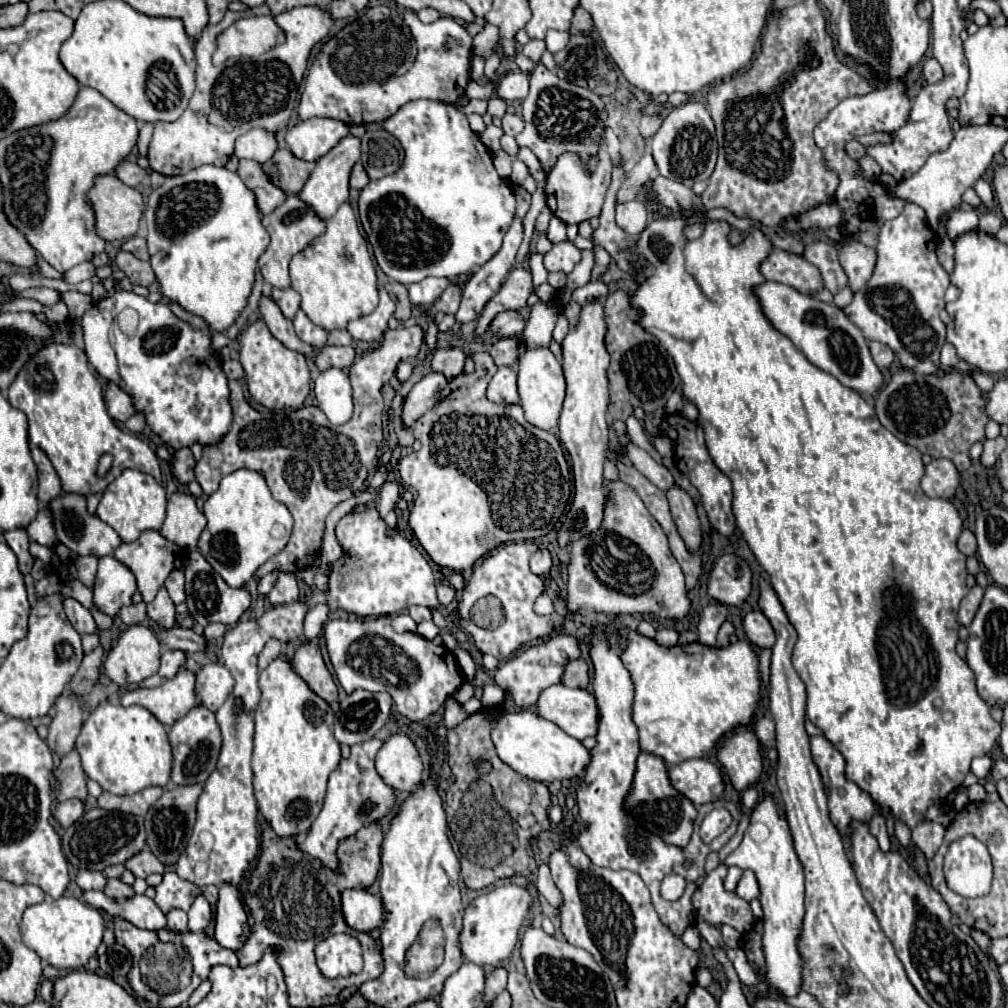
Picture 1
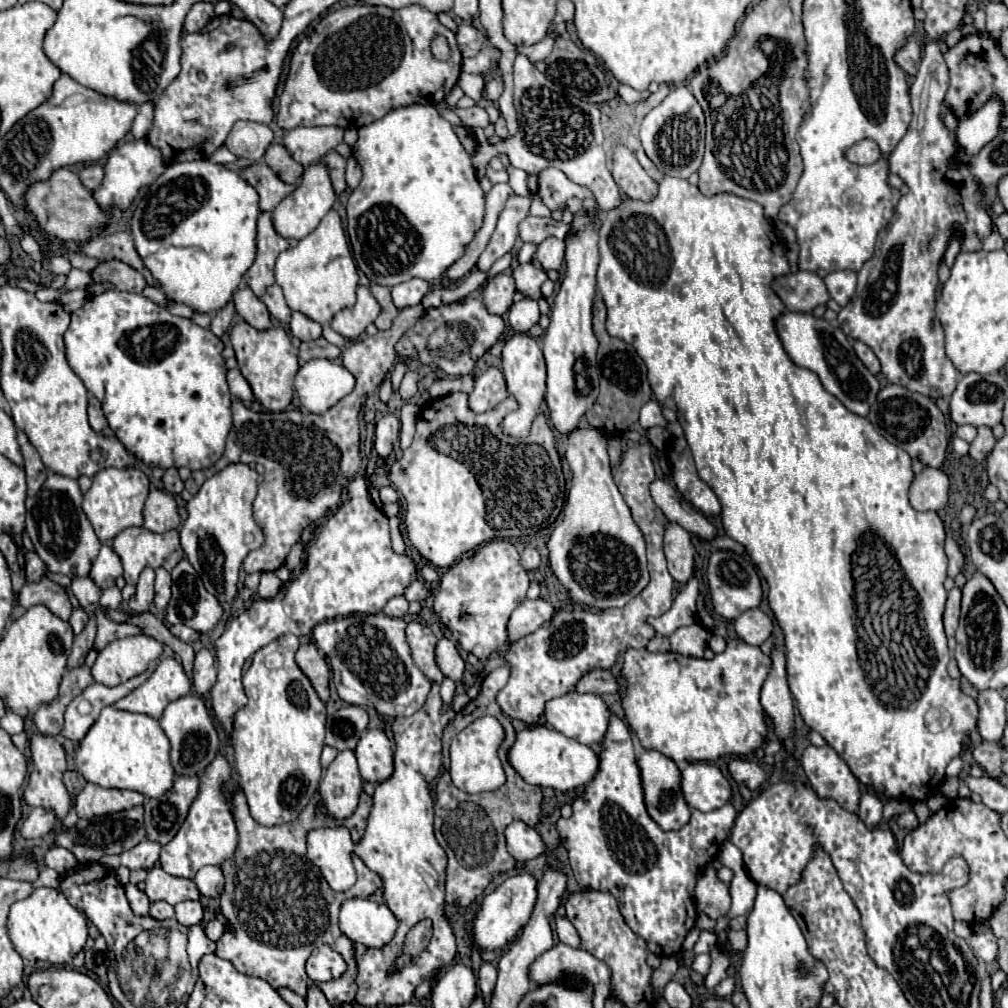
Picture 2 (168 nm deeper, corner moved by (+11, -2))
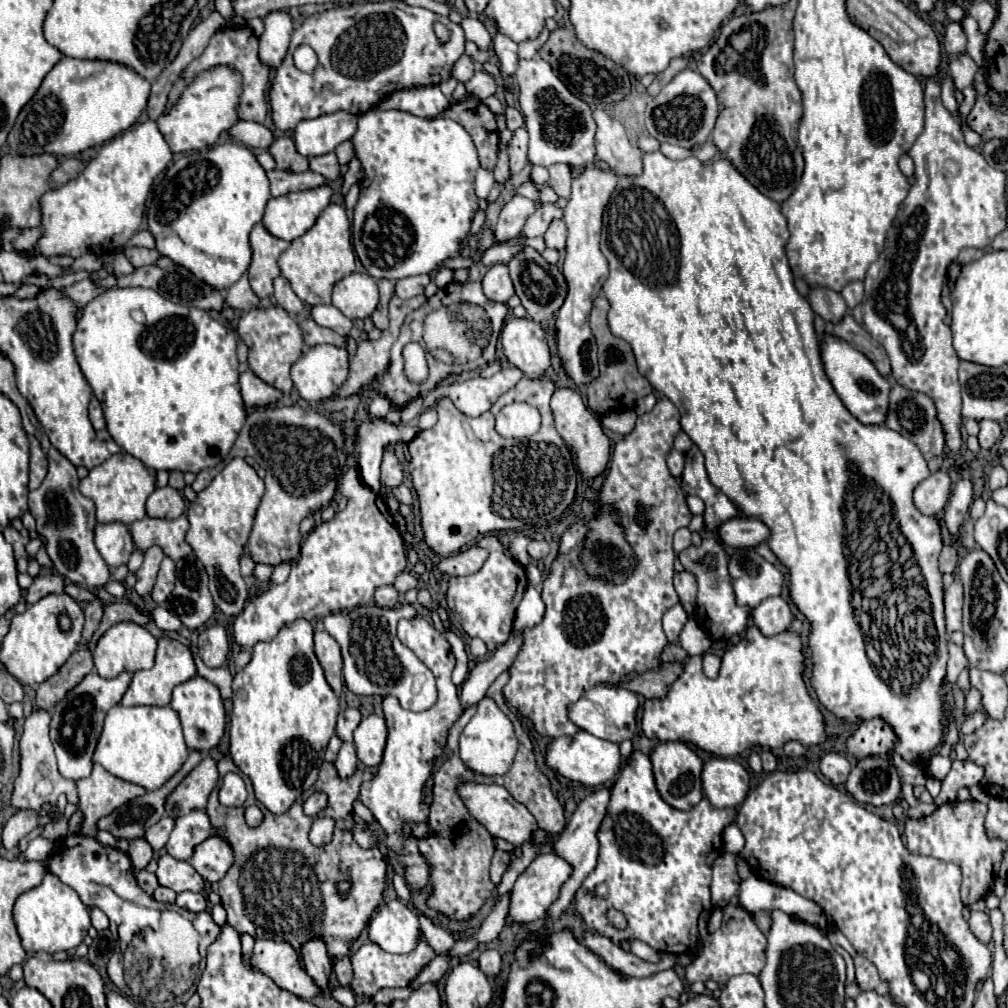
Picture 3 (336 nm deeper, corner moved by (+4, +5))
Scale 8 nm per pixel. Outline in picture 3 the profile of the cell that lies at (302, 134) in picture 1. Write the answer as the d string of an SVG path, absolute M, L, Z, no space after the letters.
M350 112L324 114L314 120L302 120L294 130L294 142L302 156L322 156L334 152L334 148L350 140L356 132L358 116Z

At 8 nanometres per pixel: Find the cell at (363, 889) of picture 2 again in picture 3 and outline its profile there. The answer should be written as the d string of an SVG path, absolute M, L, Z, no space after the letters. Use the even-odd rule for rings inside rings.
M222 756L220 760L218 760L218 772L220 772L220 776L224 776L224 774L228 774L228 772L236 772L236 774L240 774L244 780L246 780L246 786L248 786L248 800L246 800L246 804L244 806L240 806L240 808L228 808L228 806L222 806L220 802L218 802L218 788L220 786L216 786L214 790L212 790L212 794L210 794L210 800L208 800L208 806L206 806L206 812L208 812L208 816L210 816L210 822L212 822L212 826L224 836L224 838L228 838L230 840L230 844L232 844L232 848L234 848L234 864L230 866L230 870L226 872L226 876L222 878L222 880L218 880L218 882L214 882L212 884L212 890L222 898L222 906L224 906L224 910L228 912L228 924L232 924L232 928L236 928L240 934L250 934L250 936L254 936L254 938L270 938L270 940L288 940L296 950L300 950L300 946L306 942L306 940L310 940L310 938L316 938L316 936L322 936L322 940L326 942L326 946L328 946L328 954L334 958L334 972L336 972L336 976L338 976L338 982L342 984L342 986L348 986L350 984L350 980L352 980L352 966L350 966L350 944L360 936L360 932L362 932L362 928L368 924L368 918L370 918L370 914L374 912L374 908L380 904L380 900L382 900L382 890L384 890L384 880L386 880L386 862L384 862L384 858L382 858L382 852L378 850L378 848L372 848L372 850L364 850L364 848L360 848L356 842L354 842L354 838L352 838L352 826L354 826L354 818L352 818L352 804L354 804L354 800L358 798L358 788L360 788L360 784L362 784L362 780L366 780L364 778L364 774L370 774L368 770L356 770L350 778L340 778L338 776L338 772L336 772L336 766L332 764L332 762L324 762L322 766L320 766L320 772L318 772L318 780L316 780L316 784L312 786L312 790L324 790L326 794L328 794L328 806L326 806L326 810L324 812L338 812L338 826L334 828L334 834L332 834L332 840L328 842L328 844L324 844L324 846L314 846L312 842L310 842L310 838L308 838L308 832L310 832L310 828L312 828L312 824L314 824L314 818L310 818L310 816L306 816L304 812L302 812L302 800L296 800L292 806L290 806L290 810L288 812L284 812L284 814L272 814L272 812L268 812L258 800L256 800L256 796L254 796L254 792L252 792L252 786L250 786L250 780L232 764L232 760L230 760L230 756ZM252 804L256 804L262 812L264 812L264 822L258 826L258 828L248 828L246 826L246 822L244 822L244 810L248 808L248 806L252 806ZM346 874L350 874L350 880L352 880L352 896L348 896L348 900L340 900L340 896L336 896L336 880L344 880L344 876Z

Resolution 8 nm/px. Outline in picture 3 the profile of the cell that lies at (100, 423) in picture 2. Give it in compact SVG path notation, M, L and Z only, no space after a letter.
M92 396L92 400L90 400L90 422L92 422L94 430L102 430L102 428L106 428L106 420L104 420L100 402L98 402L94 396Z

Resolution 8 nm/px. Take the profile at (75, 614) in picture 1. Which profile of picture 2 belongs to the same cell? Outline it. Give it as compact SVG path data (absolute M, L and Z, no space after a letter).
M41 577L39 581L25 583L23 589L19 591L19 603L29 609L33 605L45 605L53 615L57 615L63 621L69 621L73 613L73 605L65 593L65 589L51 581L49 577Z

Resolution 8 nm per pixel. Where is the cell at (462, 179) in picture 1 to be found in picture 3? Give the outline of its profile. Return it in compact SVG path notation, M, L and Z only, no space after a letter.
M370 110L358 118L358 130L352 144L366 172L354 208L352 242L368 274L376 280L400 280L416 274L430 274L438 270L446 258L458 256L460 244L468 236L472 218L478 212L474 174L480 164L470 134L454 120L428 120L400 110Z

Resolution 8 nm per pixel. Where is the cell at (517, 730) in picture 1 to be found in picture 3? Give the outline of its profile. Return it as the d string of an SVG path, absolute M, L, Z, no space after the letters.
M578 732L570 738L556 738L548 742L548 754L546 764L552 770L558 770L564 778L580 782L584 786L602 786L604 782L610 782L616 778L616 774L622 768L622 754L620 746L608 740L600 740L588 732Z

